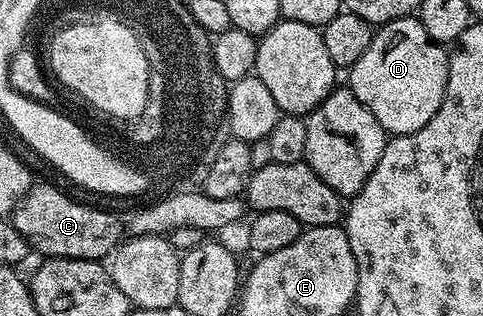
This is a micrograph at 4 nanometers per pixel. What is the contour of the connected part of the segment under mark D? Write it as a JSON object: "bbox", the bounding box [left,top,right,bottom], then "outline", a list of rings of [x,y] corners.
{"bbox":[347,17,449,135],"outline":[[[419,17],[395,18],[373,33],[370,48],[347,71],[347,85],[389,135],[418,132],[438,112],[446,92],[449,51],[422,28]]]}

